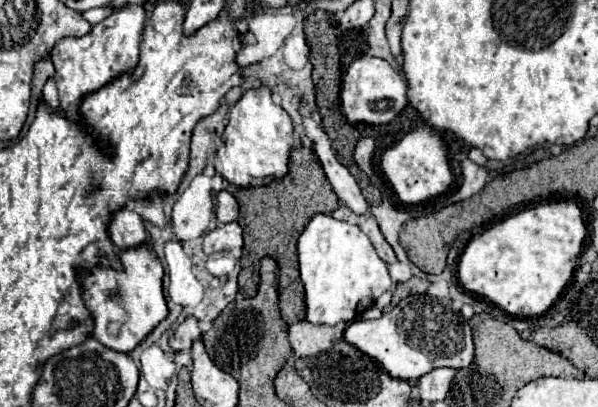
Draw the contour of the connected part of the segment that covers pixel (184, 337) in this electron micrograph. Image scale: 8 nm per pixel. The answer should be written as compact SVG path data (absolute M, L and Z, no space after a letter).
M186 318L180 326L176 326L176 330L172 332L168 344L172 350L182 352L182 350L190 350L190 344L200 338L200 328L198 328L198 320L196 318Z

